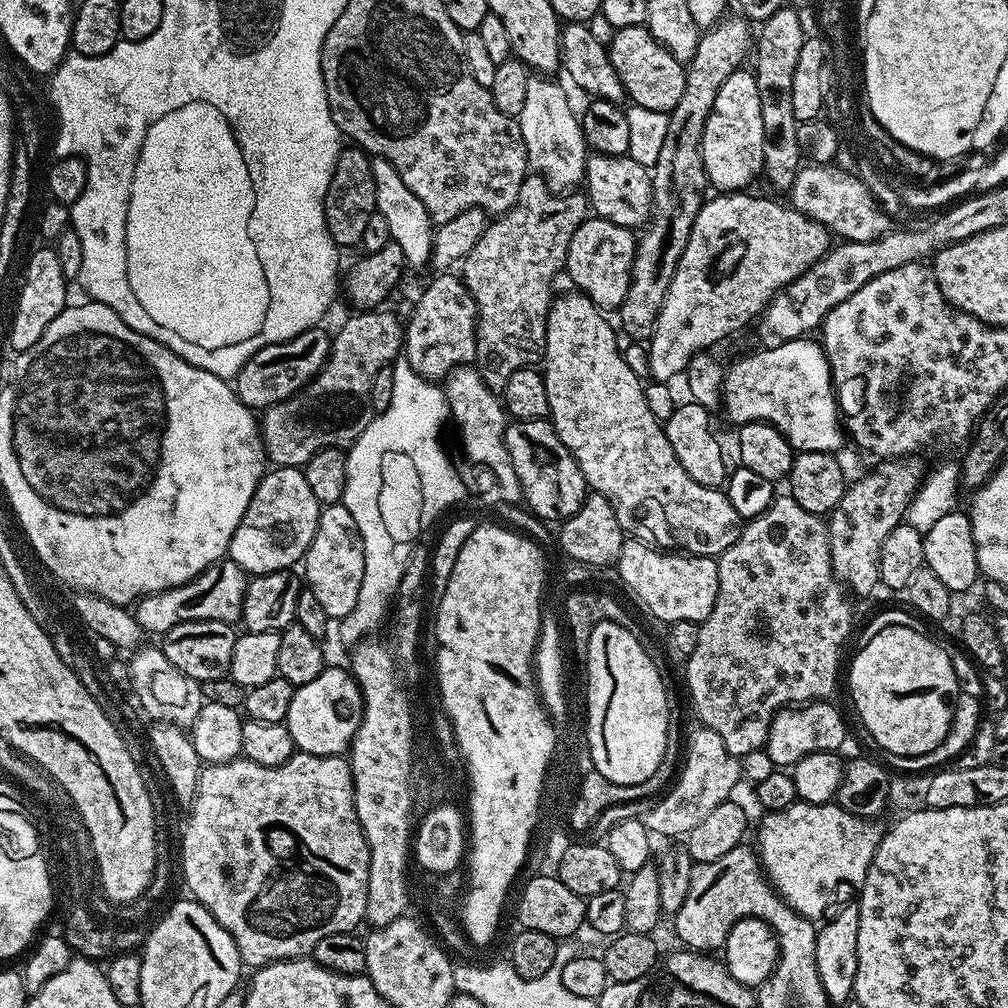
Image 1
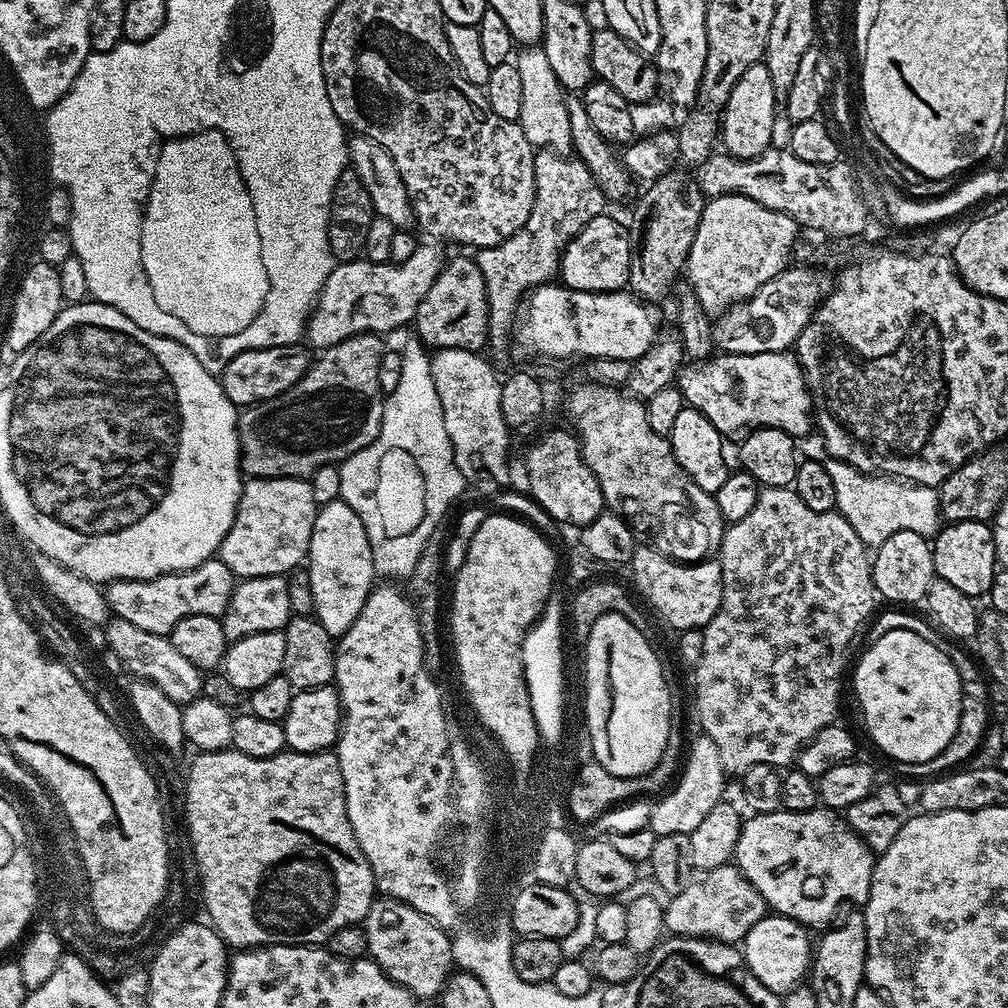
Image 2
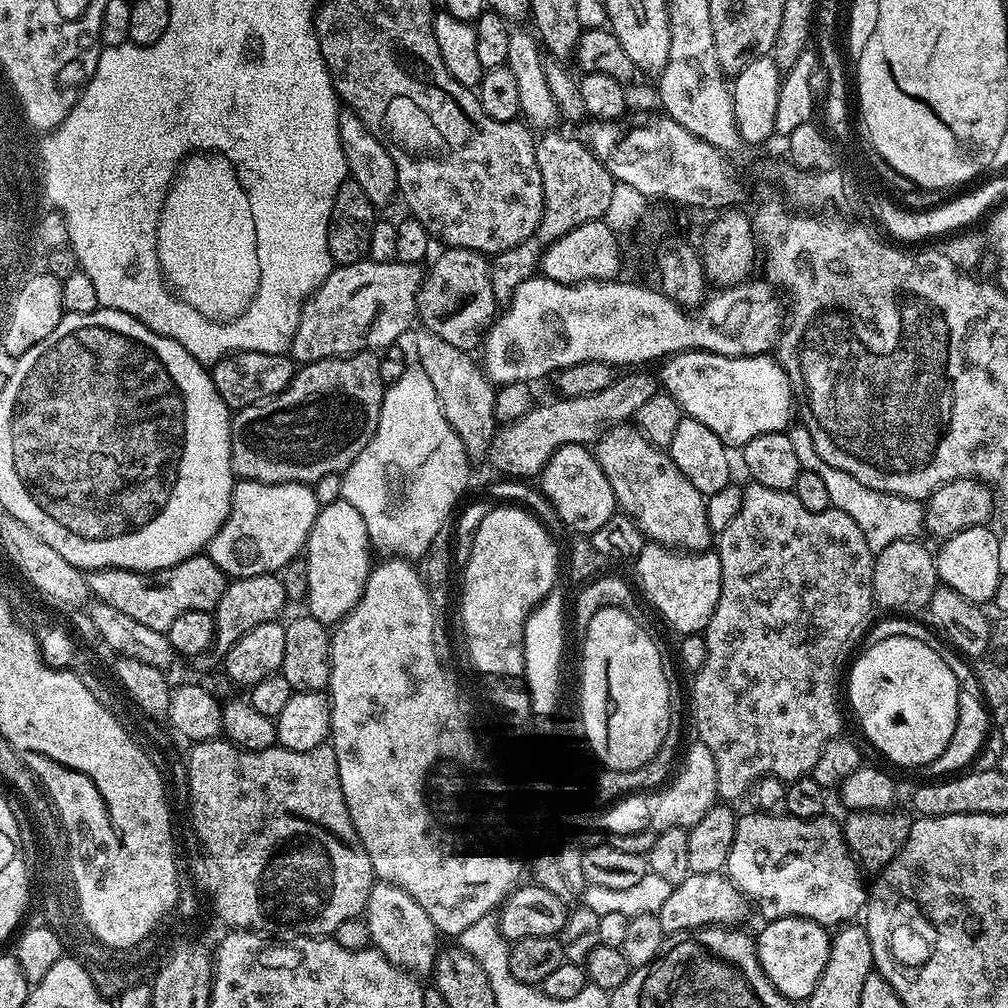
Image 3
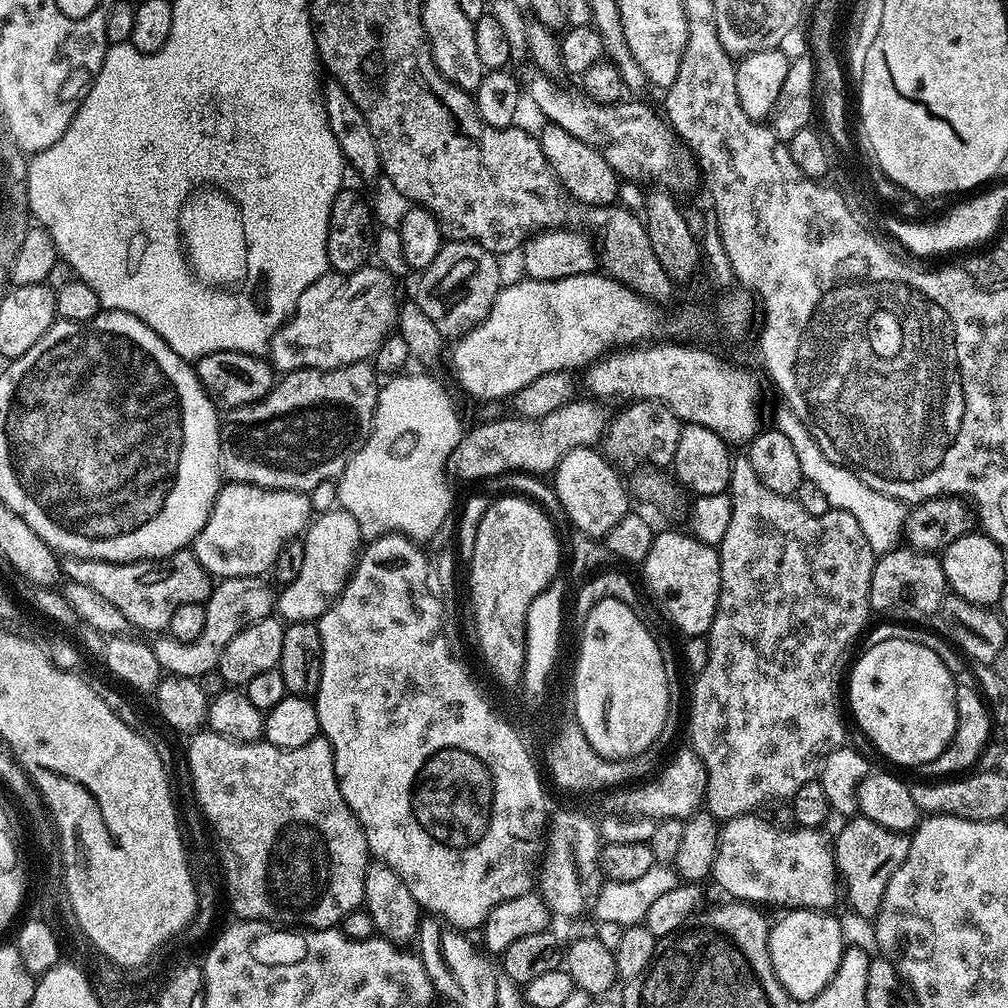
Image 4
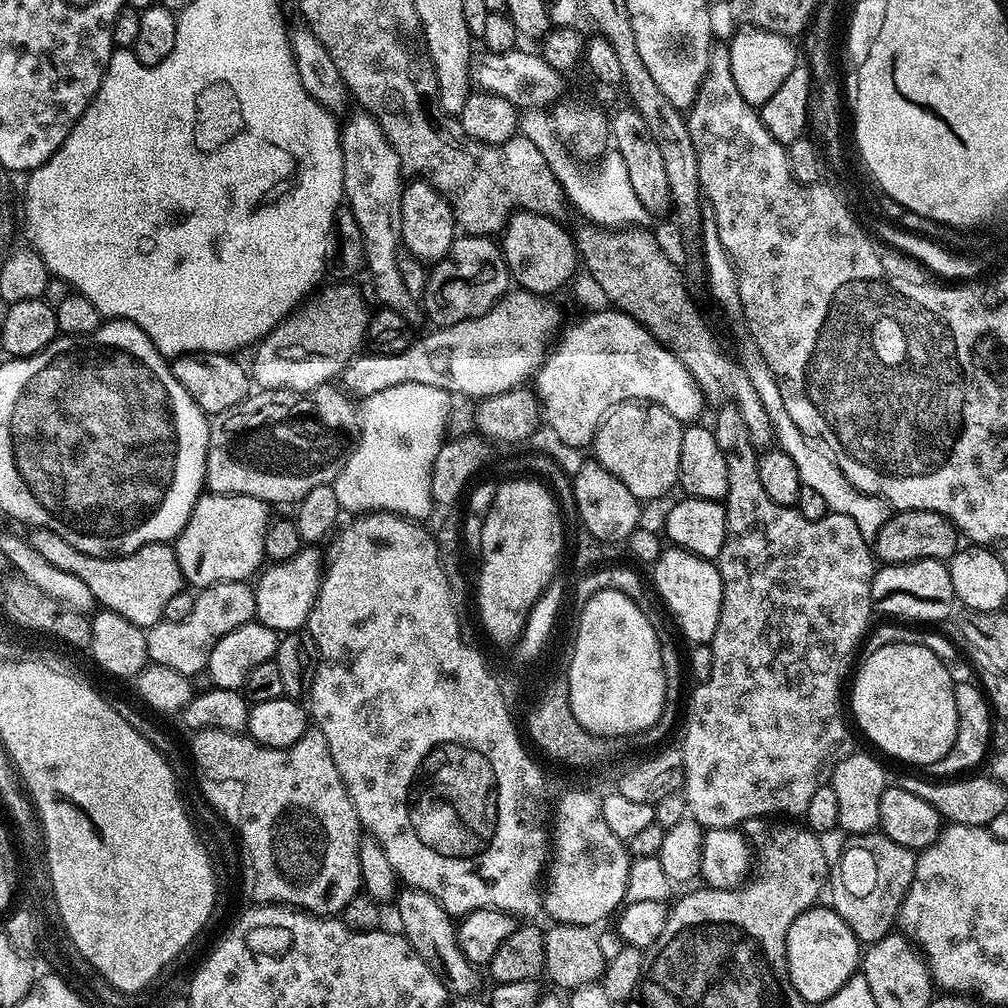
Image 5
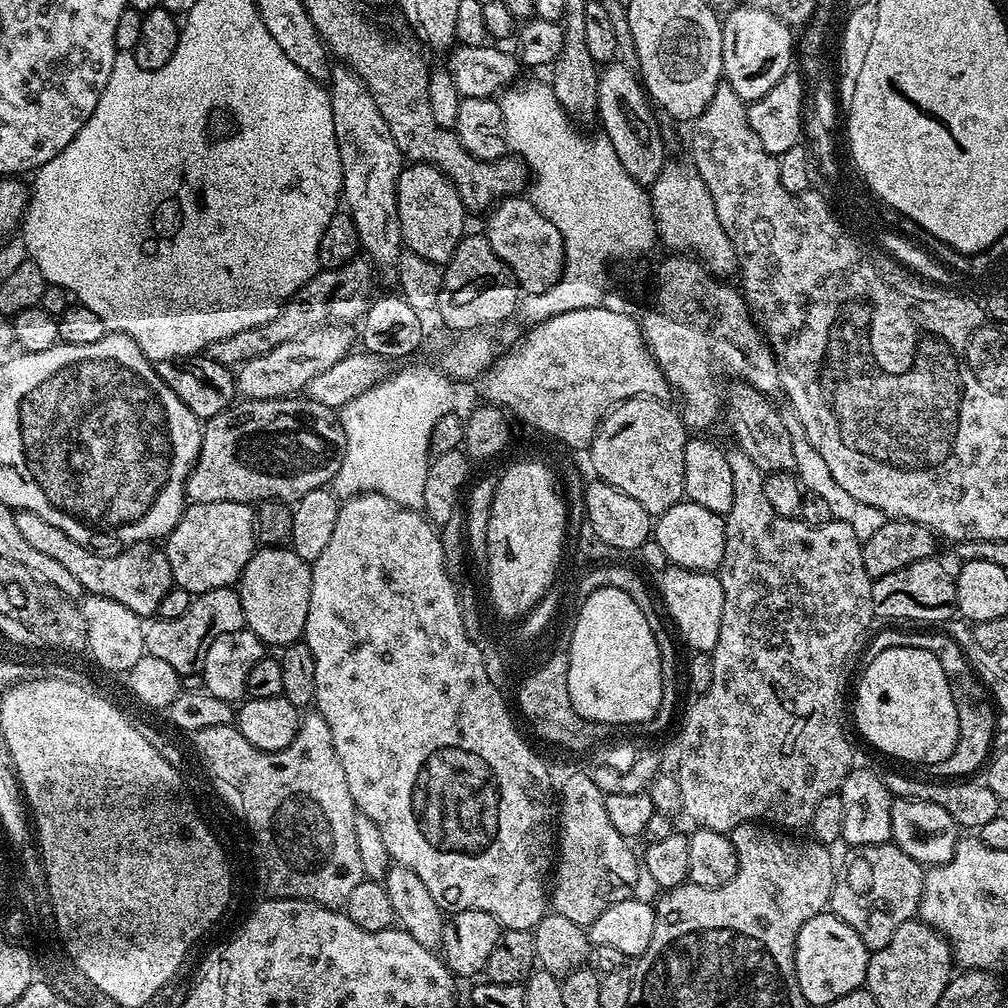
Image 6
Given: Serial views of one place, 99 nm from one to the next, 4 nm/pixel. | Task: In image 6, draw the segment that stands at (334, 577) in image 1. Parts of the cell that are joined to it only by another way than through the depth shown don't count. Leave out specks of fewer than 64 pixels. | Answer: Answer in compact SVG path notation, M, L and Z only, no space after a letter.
M264 546L253 551L238 581L244 623L266 646L295 644L304 635L310 602L312 569L288 546Z

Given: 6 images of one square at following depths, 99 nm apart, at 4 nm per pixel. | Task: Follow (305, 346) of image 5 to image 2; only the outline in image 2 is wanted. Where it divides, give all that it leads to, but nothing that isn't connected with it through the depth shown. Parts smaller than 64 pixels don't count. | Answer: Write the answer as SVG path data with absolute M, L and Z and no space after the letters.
M424 243L401 264L372 264L363 258L337 263L330 278L326 278L316 299L316 307L308 317L307 343L313 349L323 350L363 332L385 334L403 324L411 325L422 298L426 298L426 290L434 286L434 278L438 278L441 267L439 250Z

